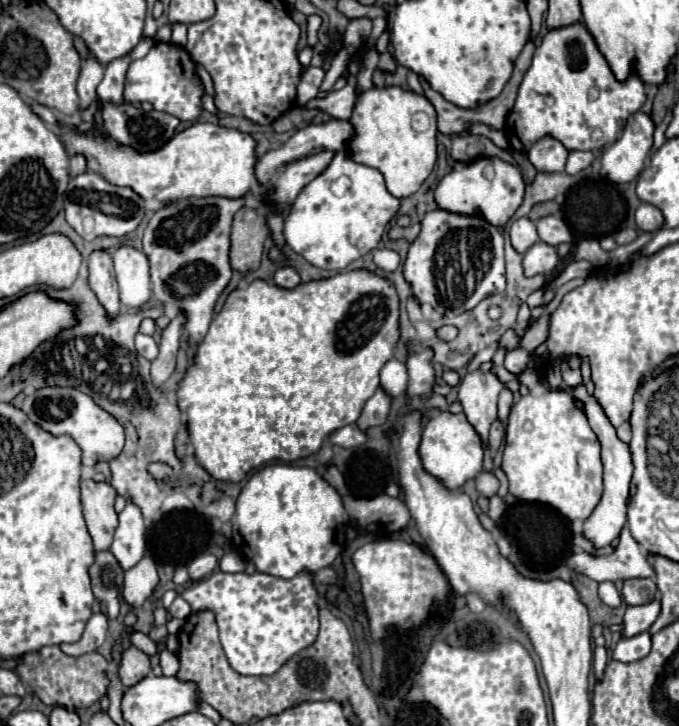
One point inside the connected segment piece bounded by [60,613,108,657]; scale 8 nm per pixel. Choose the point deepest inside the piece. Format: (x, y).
(95, 633)

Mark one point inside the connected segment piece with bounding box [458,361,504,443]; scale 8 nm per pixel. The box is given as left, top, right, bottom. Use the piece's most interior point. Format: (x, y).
(478, 391)

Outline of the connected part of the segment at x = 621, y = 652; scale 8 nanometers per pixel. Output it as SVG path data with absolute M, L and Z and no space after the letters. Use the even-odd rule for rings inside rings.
M646 631L646 633L640 633L636 637L630 637L630 639L620 639L612 657L616 661L622 661L622 663L640 661L650 653L650 647L652 647L652 641L650 641L650 633Z

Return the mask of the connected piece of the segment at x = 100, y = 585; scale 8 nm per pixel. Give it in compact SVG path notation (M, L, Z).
M96 551L94 563L88 573L90 573L94 597L102 605L106 605L106 615L110 619L116 619L118 611L120 611L118 595L120 595L122 583L124 583L124 571L122 571L120 563L114 559L114 555L110 551Z

